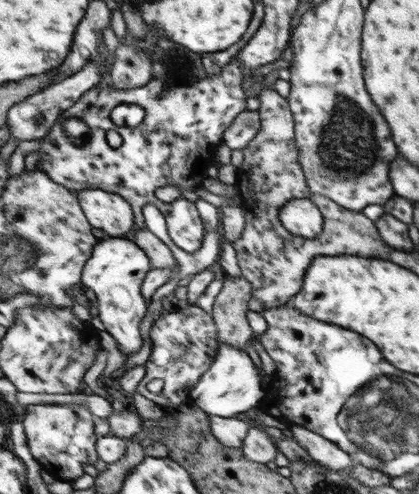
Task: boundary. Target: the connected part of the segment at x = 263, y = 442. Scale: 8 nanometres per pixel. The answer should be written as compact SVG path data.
M249 417L246 421L251 424L251 429L242 446L246 458L261 464L273 462L278 454L275 441L264 431L262 424L253 422Z

